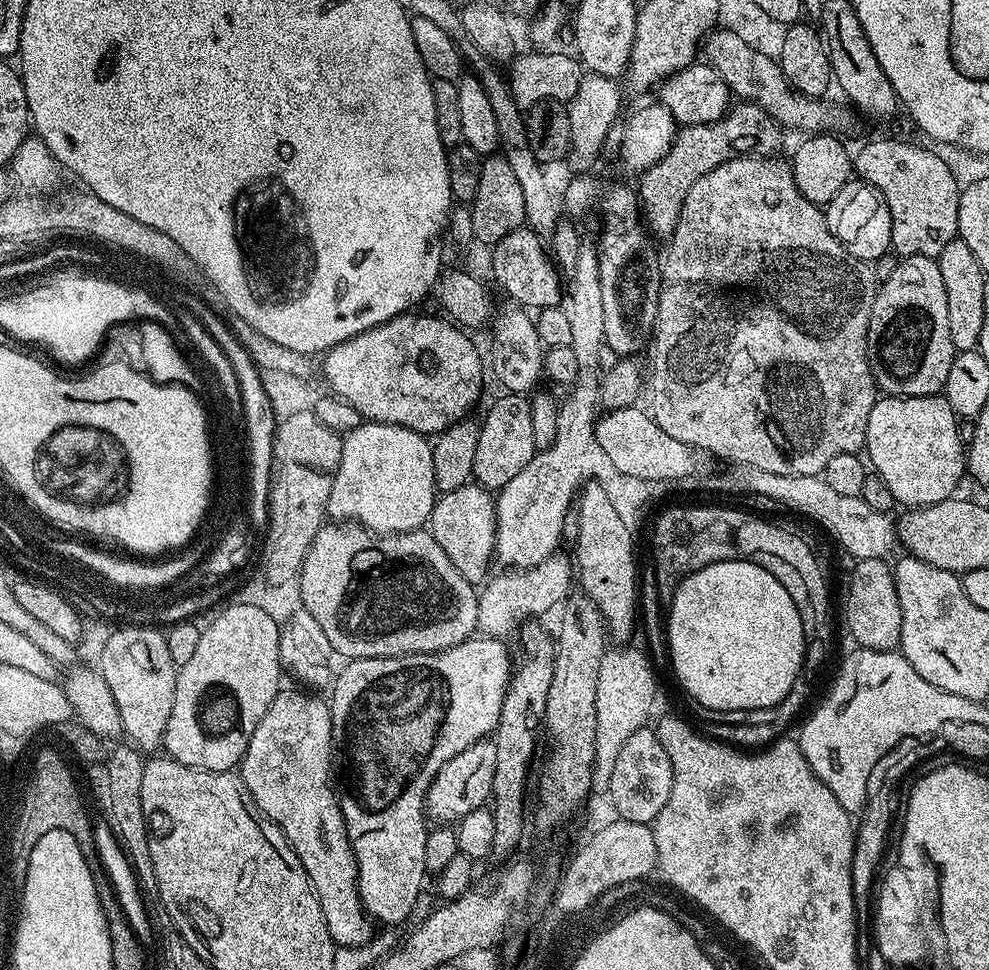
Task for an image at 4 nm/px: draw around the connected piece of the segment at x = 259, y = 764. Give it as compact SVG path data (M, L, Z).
M282 690L276 695L274 702L270 702L266 714L262 714L262 722L258 722L258 726L254 726L254 734L250 734L250 742L239 762L238 771L246 782L246 790L250 790L258 810L262 810L266 819L273 820L280 827L294 854L298 854L322 906L322 918L326 918L326 930L330 930L332 941L342 948L358 948L371 941L368 939L372 936L374 924L365 912L356 889L358 866L354 850L348 841L340 803L336 801L334 780L330 775L334 768L334 749L329 701L319 700L316 697L319 695L311 691L300 691L304 692Z

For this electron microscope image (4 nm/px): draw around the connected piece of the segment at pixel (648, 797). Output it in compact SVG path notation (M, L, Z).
M645 726L634 730L634 734L626 738L618 759L614 761L614 774L610 774L606 796L612 799L612 808L616 811L613 813L626 822L651 825L662 806L666 806L673 786L672 763L670 758L666 758L666 750L662 750L662 742L658 742L655 727Z

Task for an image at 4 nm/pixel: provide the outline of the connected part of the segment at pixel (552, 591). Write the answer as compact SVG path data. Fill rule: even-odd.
M555 552L542 562L526 569L507 569L495 574L477 593L478 614L476 629L481 635L492 639L507 639L527 620L538 618L540 614L557 608L568 598L571 586L574 586L574 566L571 557Z

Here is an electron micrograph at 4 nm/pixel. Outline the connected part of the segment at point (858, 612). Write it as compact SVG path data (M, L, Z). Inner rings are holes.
M858 560L852 572L852 581L848 584L848 601L844 604L844 620L848 623L848 632L861 648L873 648L879 652L895 649L902 634L902 606L898 602L896 577L891 567L887 568L884 560Z

